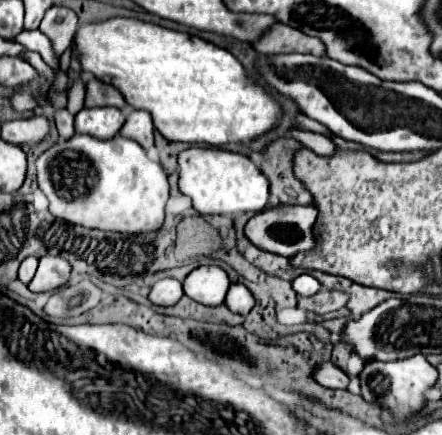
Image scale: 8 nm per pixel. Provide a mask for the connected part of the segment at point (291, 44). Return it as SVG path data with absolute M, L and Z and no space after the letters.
M282 23L272 25L260 41L252 41L252 47L262 55L276 55L276 53L310 53L310 55L326 55L324 43L316 37L300 33L298 29L286 27Z

